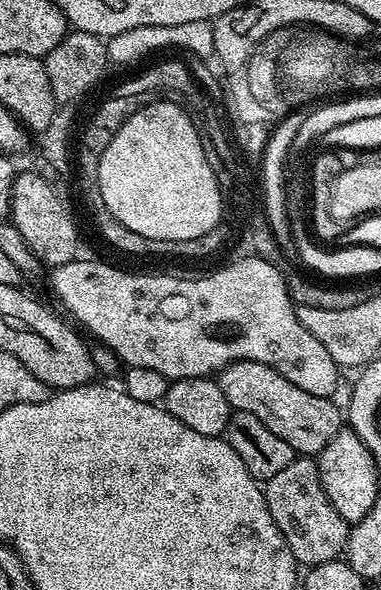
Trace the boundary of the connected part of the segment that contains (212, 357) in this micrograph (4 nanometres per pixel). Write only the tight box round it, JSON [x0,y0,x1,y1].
[50,256,340,397]

